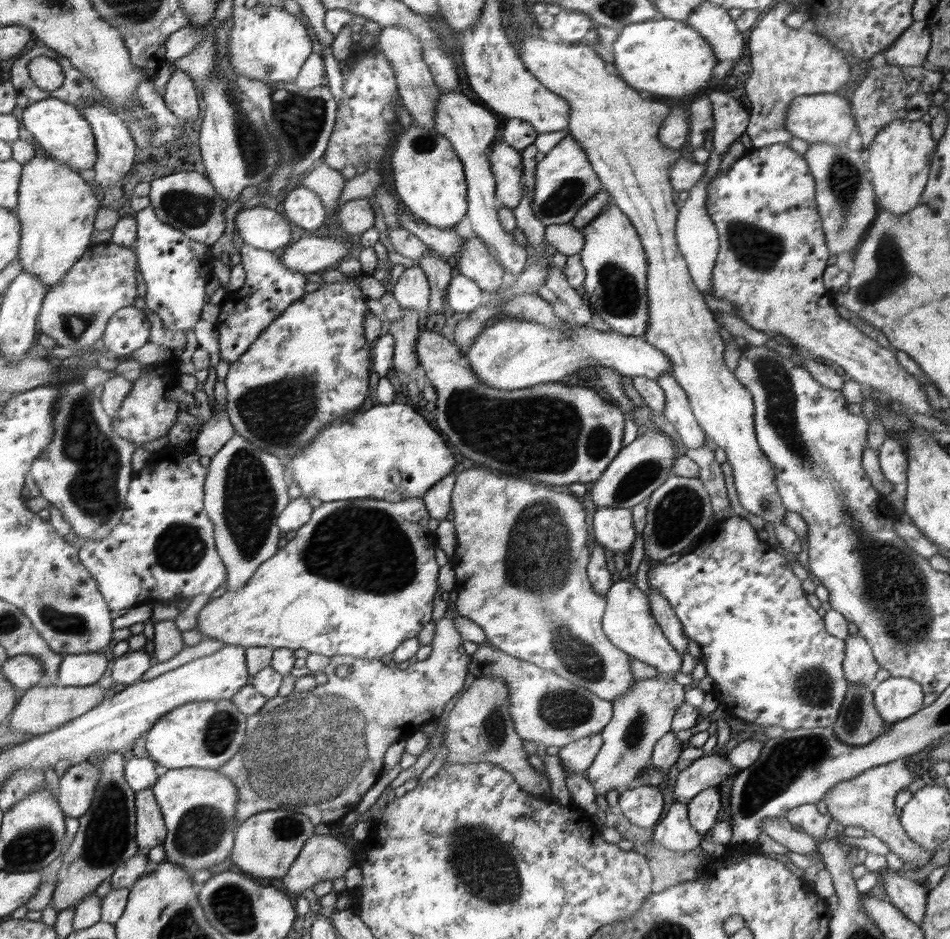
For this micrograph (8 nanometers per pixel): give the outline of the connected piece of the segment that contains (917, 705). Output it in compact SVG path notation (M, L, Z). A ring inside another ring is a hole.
M891 676L872 687L873 703L883 721L894 723L923 707L923 688L908 677Z

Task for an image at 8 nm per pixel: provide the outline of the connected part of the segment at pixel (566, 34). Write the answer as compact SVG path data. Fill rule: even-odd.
M563 9L555 16L552 30L558 34L559 41L566 43L582 43L587 32L592 28L592 22L583 12Z

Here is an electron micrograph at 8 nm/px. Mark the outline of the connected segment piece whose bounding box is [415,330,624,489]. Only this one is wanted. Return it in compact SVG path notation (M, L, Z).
M418 330L415 351L427 381L438 394L434 412L441 435L450 441L451 446L458 448L462 456L480 462L494 472L502 472L502 476L520 476L520 479L533 480L534 484L558 484L567 489L574 482L587 483L601 478L623 450L624 414L590 388L568 388L560 382L538 384L538 388L524 390L490 388L475 375L458 345L439 333L426 330Z

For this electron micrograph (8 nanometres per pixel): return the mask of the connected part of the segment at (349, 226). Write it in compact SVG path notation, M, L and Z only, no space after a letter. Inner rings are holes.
M366 197L349 200L341 206L336 215L340 233L347 236L362 235L374 224L374 210Z

